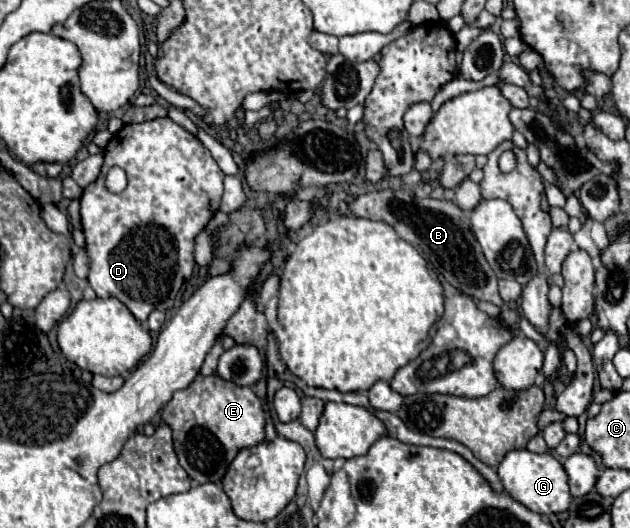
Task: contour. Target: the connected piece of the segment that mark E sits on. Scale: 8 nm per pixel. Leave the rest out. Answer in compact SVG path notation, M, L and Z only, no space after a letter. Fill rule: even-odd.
M200 374L188 388L174 392L162 410L162 420L172 428L180 466L200 484L218 482L238 450L264 440L264 408L260 398L252 388L240 388L216 374Z

